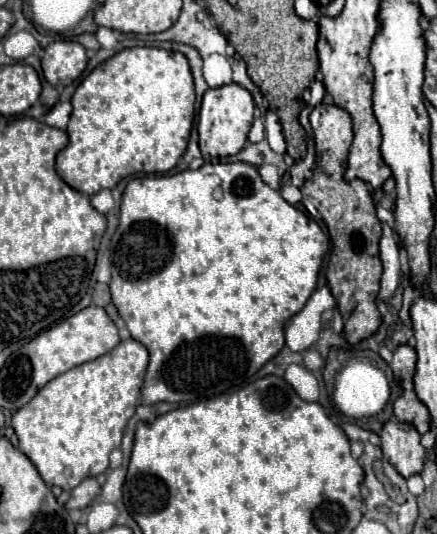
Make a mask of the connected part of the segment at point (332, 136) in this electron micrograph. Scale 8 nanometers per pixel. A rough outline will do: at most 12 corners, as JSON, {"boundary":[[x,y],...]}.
{"boundary":[[317,104],[317,164],[301,189],[331,234],[327,282],[345,338],[375,334],[381,222],[347,182],[351,116]]}

